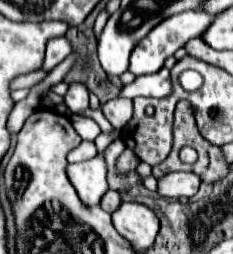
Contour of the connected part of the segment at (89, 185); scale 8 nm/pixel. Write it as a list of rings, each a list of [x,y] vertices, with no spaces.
[[[118,131],[109,135],[100,133],[95,139],[98,154],[94,159],[80,161],[80,163],[70,163],[66,167],[66,175],[70,183],[74,185],[78,197],[82,199],[84,205],[98,205],[102,199],[102,193],[108,191],[106,185],[106,165],[104,165],[104,149],[119,135]]]

